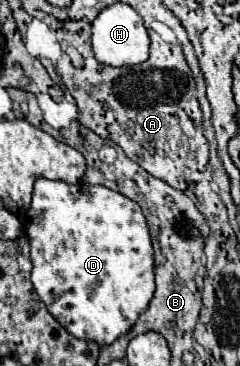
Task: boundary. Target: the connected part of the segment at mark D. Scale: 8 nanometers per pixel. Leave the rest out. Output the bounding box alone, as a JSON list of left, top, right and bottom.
[25,179,155,345]

